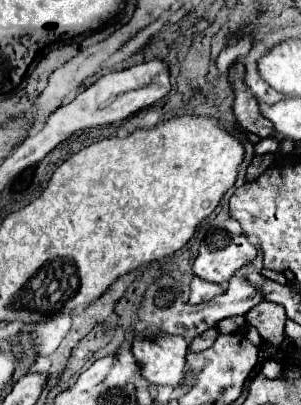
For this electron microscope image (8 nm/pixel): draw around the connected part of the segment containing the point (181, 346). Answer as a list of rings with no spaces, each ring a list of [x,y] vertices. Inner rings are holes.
[[[165,336],[161,340],[137,342],[133,354],[141,364],[141,376],[155,386],[185,384],[185,354],[189,344],[181,336]]]

